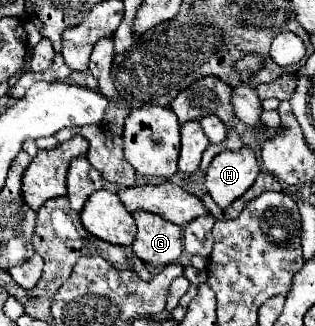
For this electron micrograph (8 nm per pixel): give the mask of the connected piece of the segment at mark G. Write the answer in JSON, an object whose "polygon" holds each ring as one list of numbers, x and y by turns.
{"polygon":[[135,210,133,218,137,222,137,236,131,248,143,262,165,266,179,260,183,244,181,228,177,224,143,210]]}

